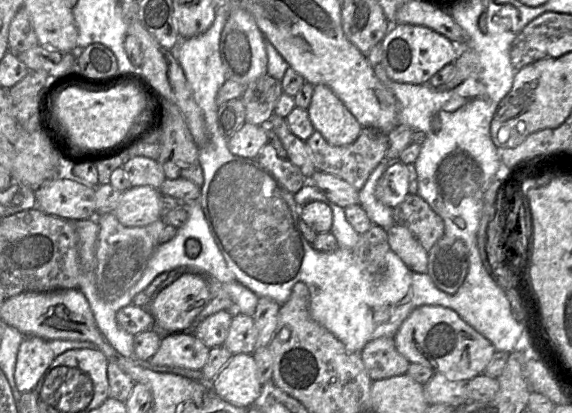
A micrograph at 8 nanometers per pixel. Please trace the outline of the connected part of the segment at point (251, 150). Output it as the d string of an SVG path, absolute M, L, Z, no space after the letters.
M244 123L229 139L229 151L237 156L255 159L267 144L267 126Z

